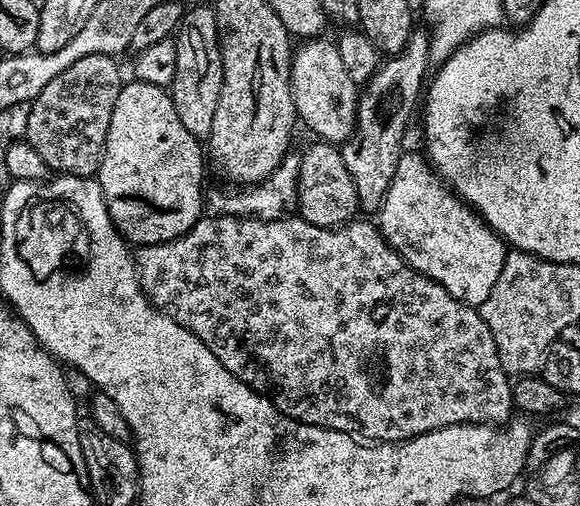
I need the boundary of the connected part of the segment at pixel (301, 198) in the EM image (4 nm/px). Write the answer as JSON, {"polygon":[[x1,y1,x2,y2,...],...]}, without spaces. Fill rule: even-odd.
{"polygon":[[313,142,306,152,300,153,301,169,297,179,296,211,311,226,339,228,348,224,358,215,359,205,355,194,355,182,347,174,347,165,343,163,338,145]]}

